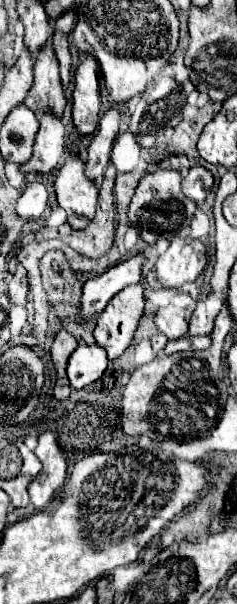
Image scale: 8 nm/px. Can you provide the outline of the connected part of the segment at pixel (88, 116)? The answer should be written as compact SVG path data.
M86 54L74 74L74 108L72 118L80 134L92 134L98 128L100 114L100 84L98 60Z

